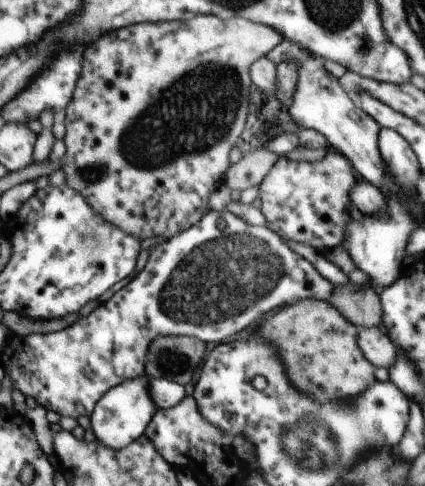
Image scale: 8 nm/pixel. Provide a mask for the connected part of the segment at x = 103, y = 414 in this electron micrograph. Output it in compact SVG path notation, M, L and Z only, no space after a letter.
M146 375L142 378L132 378L114 386L96 402L89 416L91 429L97 440L100 440L104 446L112 450L120 450L130 446L145 434L146 427L150 424L156 409L156 404L150 395L150 379Z

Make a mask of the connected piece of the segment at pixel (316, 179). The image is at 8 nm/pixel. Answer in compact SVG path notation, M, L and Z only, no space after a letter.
M329 150L324 158L316 162L293 161L282 156L272 166L266 178L259 184L259 197L261 211L268 221L268 228L276 231L286 242L296 242L311 246L317 251L325 254L327 250L344 246L344 230L348 222L352 222L349 208L352 205L350 190L356 186L354 167L349 158L346 158L340 151Z

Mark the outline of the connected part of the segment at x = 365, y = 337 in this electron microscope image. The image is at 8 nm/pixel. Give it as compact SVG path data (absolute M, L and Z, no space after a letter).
M358 328L358 346L364 358L368 359L375 368L390 368L398 358L397 348L387 334L378 328Z

